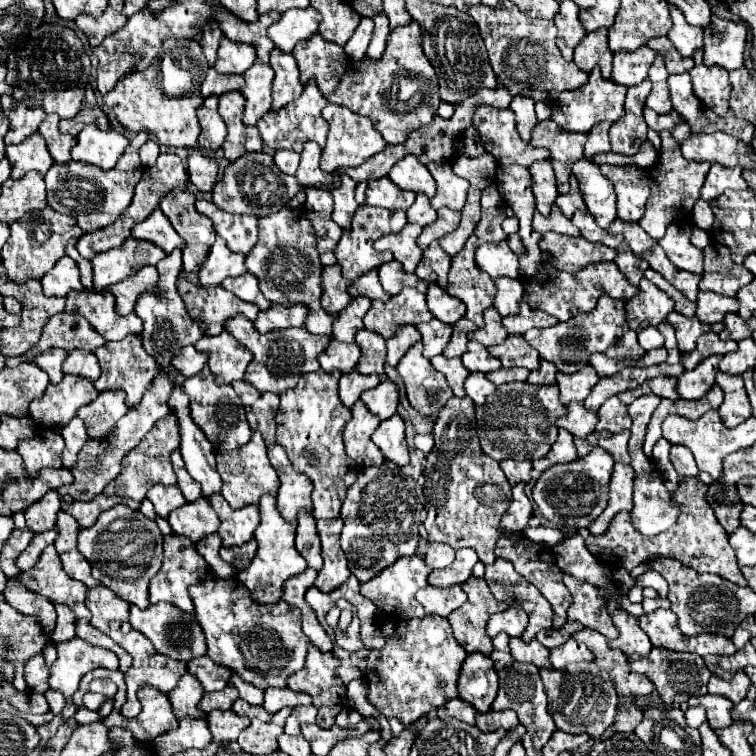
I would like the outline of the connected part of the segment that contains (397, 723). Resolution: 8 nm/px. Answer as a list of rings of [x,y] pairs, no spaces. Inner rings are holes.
[[[437,615],[403,621],[383,649],[369,653],[367,699],[389,719],[393,737],[429,711],[447,703],[447,699],[457,697],[457,679],[465,657],[467,653],[455,641],[449,621]]]

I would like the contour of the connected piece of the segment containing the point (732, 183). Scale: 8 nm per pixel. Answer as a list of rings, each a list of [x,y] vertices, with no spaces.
[[[711,163],[705,185],[701,187],[701,199],[713,201],[719,195],[723,195],[725,189],[747,189],[747,183],[741,173],[743,173],[743,169],[739,169],[739,167],[725,169],[719,163]]]

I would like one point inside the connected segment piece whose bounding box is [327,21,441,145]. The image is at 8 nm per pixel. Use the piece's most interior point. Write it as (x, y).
(398, 92)

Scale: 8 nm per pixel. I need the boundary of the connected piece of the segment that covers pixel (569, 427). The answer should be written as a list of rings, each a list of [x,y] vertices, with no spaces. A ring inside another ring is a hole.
[[[571,401],[567,405],[567,415],[557,419],[557,425],[561,429],[569,431],[573,437],[579,439],[587,437],[595,429],[595,423],[597,423],[597,413],[585,409],[585,405],[579,401]]]

